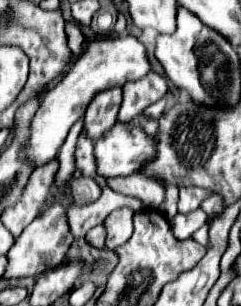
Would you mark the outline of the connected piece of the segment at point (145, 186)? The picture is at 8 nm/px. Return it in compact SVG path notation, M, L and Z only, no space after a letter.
M141 173L107 179L107 187L126 196L138 197L146 208L157 209L165 199L164 188Z

